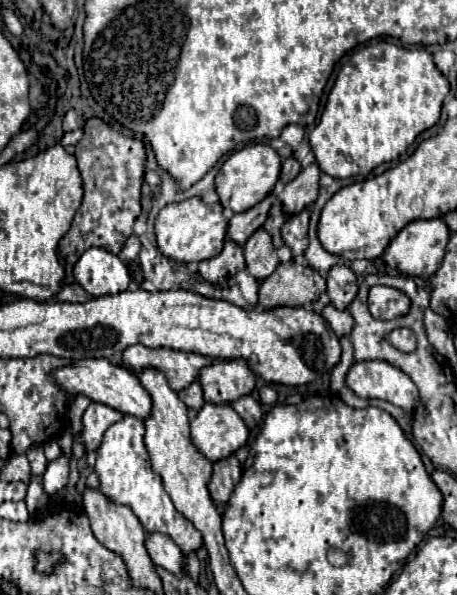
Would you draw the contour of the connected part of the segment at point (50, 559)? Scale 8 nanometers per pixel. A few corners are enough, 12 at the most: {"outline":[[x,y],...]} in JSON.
{"outline":[[36,551],[36,573],[50,575],[64,561],[62,553]]}

